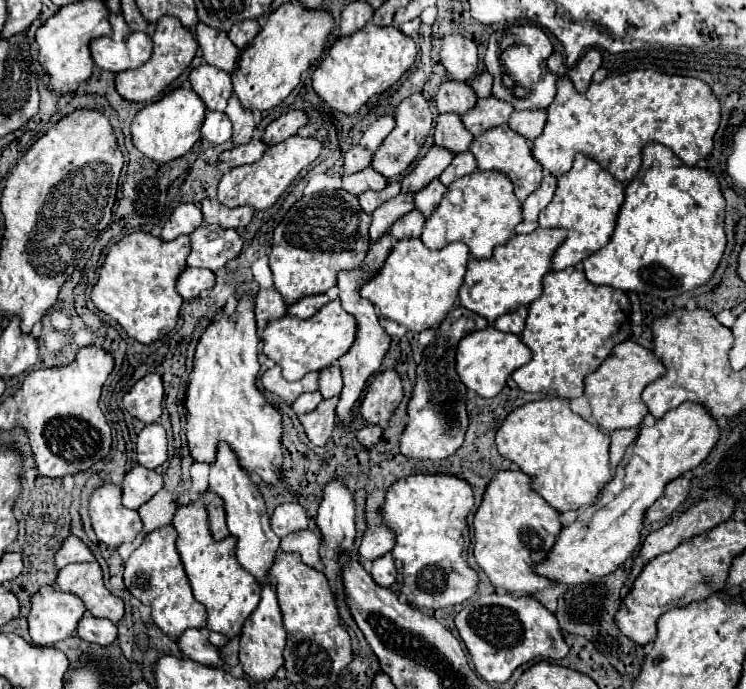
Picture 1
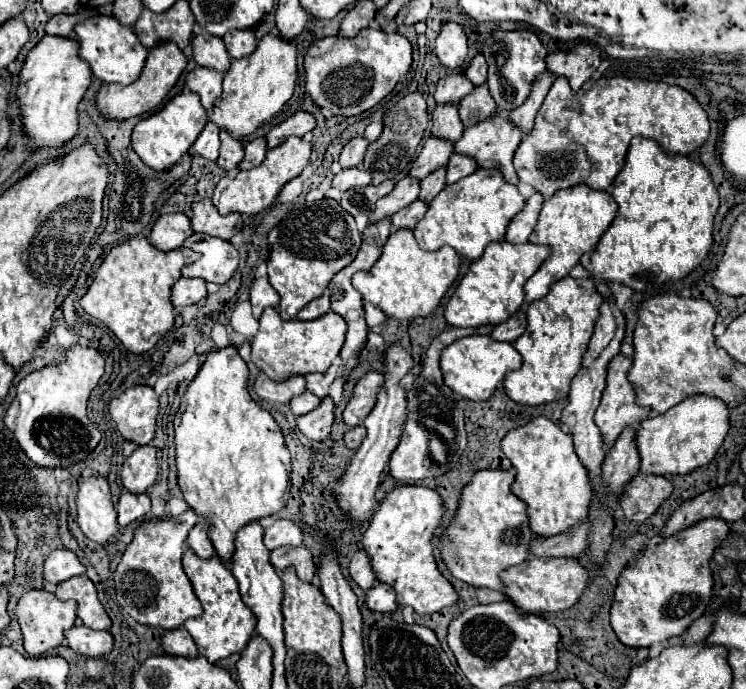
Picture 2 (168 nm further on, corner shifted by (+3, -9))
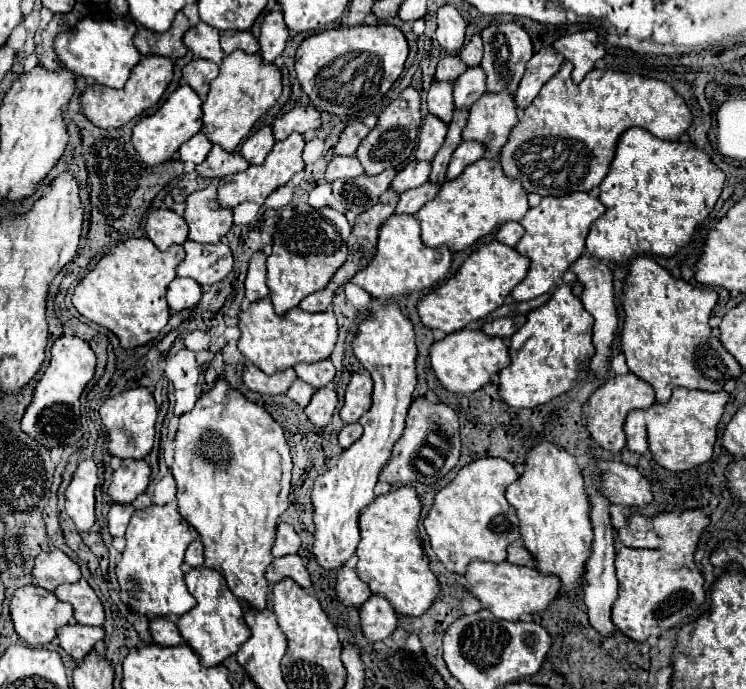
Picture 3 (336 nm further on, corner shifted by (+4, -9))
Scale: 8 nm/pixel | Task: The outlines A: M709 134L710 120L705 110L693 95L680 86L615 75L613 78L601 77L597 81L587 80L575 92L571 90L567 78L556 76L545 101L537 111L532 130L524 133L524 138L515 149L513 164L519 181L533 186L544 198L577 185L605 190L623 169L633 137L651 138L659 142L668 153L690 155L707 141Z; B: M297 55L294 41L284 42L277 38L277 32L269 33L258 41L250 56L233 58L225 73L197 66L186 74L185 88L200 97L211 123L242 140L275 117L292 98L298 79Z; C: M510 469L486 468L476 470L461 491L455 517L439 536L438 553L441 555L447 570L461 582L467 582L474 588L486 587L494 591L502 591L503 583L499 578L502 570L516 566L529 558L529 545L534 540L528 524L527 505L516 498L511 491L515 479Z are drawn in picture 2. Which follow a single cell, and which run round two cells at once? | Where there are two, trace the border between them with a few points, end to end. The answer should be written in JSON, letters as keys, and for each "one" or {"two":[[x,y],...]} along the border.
{"A":"one","B":{"two":[[222,73],[221,91],[214,100],[210,111]]},"C":"one"}

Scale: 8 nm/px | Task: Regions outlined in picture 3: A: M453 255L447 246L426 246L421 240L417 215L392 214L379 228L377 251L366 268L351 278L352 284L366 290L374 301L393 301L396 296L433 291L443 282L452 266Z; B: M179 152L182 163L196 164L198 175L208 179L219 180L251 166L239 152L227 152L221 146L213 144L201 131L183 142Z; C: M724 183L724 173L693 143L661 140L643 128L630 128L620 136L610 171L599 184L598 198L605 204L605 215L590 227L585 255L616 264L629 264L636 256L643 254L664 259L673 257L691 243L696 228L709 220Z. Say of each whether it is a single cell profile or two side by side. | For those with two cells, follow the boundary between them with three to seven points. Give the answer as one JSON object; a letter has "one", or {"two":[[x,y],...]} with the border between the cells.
{"A":"one","B":{"two":[[213,144],[205,158],[196,164]]},"C":"one"}

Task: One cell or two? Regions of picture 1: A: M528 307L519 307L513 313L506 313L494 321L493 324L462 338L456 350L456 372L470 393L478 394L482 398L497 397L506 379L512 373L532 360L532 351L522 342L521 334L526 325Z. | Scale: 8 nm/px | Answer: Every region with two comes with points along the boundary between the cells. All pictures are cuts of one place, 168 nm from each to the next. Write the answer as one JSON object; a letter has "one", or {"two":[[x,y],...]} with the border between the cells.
{"A":{"two":[[492,325],[503,332],[513,332],[520,336]]}}

